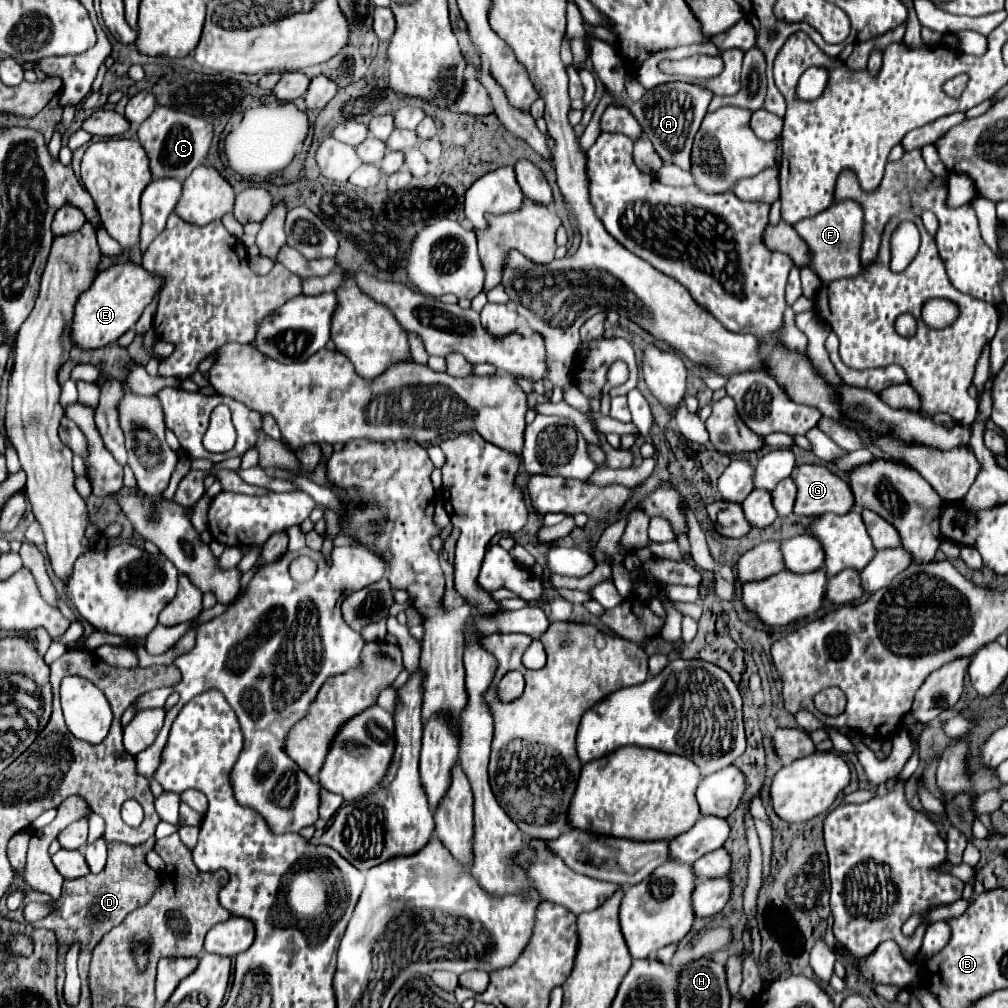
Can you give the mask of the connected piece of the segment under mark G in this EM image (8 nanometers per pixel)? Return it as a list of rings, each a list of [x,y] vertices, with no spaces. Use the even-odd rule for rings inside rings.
[[[799,465],[791,471],[797,485],[795,513],[803,517],[817,517],[823,513],[845,515],[853,505],[853,493],[847,481],[831,473],[825,465]]]

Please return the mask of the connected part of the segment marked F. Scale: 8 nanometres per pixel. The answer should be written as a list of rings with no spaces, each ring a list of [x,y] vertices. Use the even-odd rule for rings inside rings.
[[[853,199],[837,201],[819,217],[811,217],[807,221],[795,223],[797,233],[809,245],[809,261],[805,267],[813,269],[821,281],[833,281],[839,277],[855,277],[861,269],[859,261],[859,247],[863,241],[863,207],[857,205]]]

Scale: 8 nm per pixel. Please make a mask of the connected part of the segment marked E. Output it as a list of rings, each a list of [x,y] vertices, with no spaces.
[[[119,263],[101,271],[89,291],[81,293],[75,303],[71,325],[73,345],[89,351],[115,343],[125,331],[129,331],[137,323],[141,311],[151,303],[155,293],[159,293],[159,277],[147,273],[143,267],[137,267],[133,263]]]

